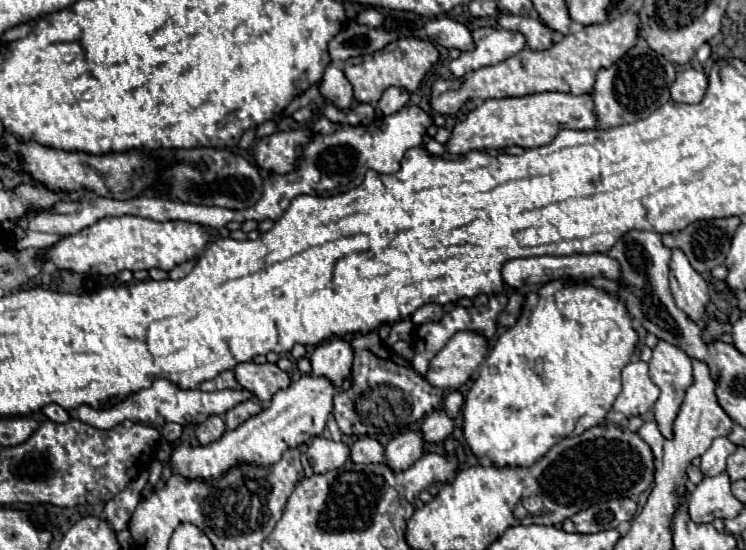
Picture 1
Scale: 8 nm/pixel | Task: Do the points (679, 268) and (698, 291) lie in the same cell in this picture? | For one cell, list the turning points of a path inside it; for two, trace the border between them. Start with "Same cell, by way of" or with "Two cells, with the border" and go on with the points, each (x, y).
Same cell, by way of (686, 281)

